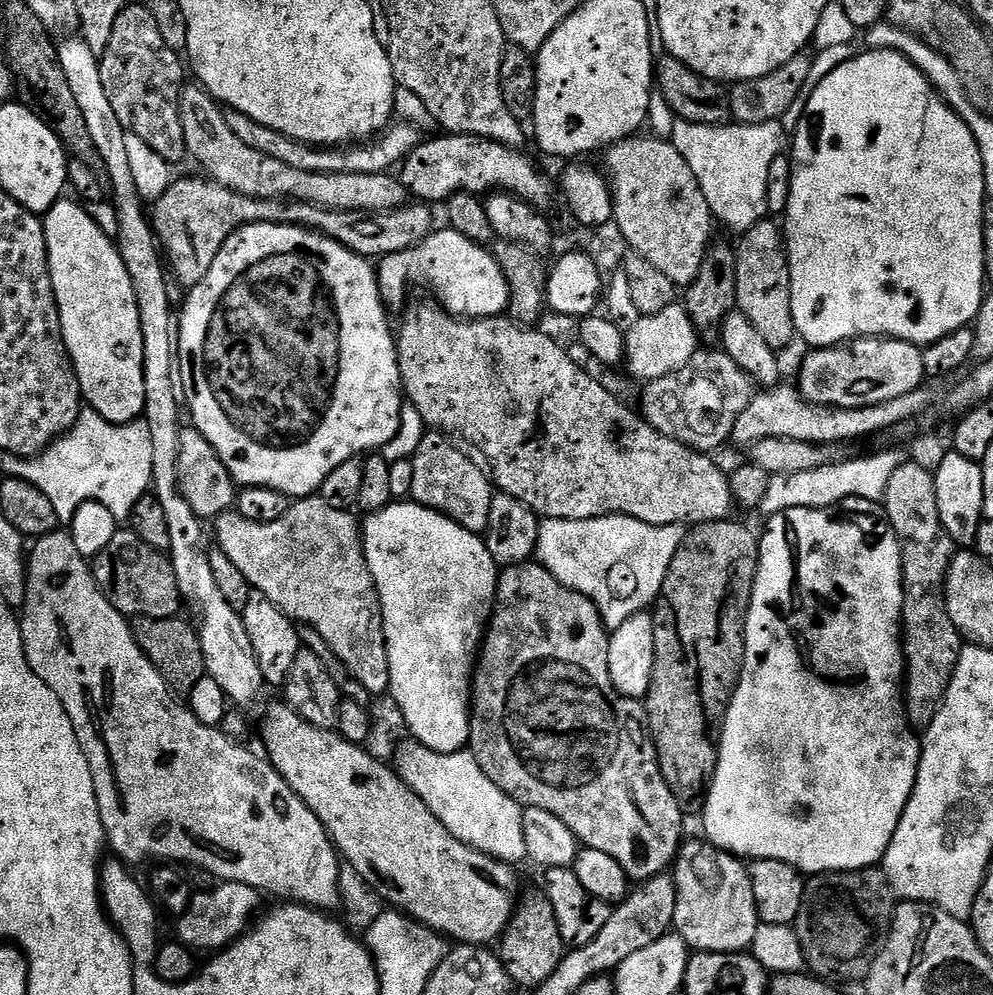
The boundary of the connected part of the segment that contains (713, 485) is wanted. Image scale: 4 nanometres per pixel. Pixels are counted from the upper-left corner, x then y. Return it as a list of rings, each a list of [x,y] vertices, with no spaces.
[[[428,298],[425,304],[420,304],[412,313],[404,326],[398,330],[398,351],[400,354],[400,383],[407,403],[413,404],[418,414],[423,418],[429,429],[453,434],[461,432],[482,455],[488,459],[487,467],[490,469],[491,479],[495,487],[501,492],[518,498],[531,508],[537,516],[544,520],[589,520],[603,516],[629,516],[638,518],[647,524],[657,524],[658,527],[667,524],[681,526],[699,526],[701,524],[714,524],[729,519],[734,505],[734,493],[729,473],[723,472],[712,461],[711,455],[695,452],[690,446],[678,442],[674,438],[666,438],[654,426],[650,426],[639,411],[627,408],[610,389],[603,383],[590,378],[571,361],[567,348],[563,348],[551,335],[536,332],[535,327],[521,326],[511,319],[492,316],[489,320],[470,320],[453,316],[444,305],[435,299]]]

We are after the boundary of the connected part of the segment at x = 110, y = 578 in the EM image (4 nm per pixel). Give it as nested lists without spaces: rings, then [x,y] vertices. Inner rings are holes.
[[[118,530],[110,546],[106,546],[106,550],[102,550],[102,554],[95,557],[94,575],[108,601],[123,616],[133,619],[177,617],[182,606],[184,607],[171,559],[142,541],[137,532]]]

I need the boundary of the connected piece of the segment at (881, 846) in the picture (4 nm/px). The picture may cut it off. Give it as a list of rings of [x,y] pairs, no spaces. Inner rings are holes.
[[[850,500],[850,501],[847,501],[847,504],[846,504],[846,508],[849,508],[849,510],[850,510],[850,511],[852,511],[852,513],[850,513],[850,514],[849,514],[849,516],[848,516],[848,520],[843,520],[843,518],[842,518],[842,517],[840,517],[840,516],[832,516],[832,515],[836,515],[836,514],[833,514],[833,513],[832,513],[832,512],[831,512],[831,511],[828,511],[828,510],[825,510],[825,509],[822,509],[822,508],[795,508],[795,509],[794,509],[794,510],[790,510],[790,511],[789,511],[789,512],[780,512],[780,513],[779,513],[779,514],[778,514],[778,515],[777,515],[777,516],[774,516],[774,517],[771,517],[771,519],[769,519],[769,520],[768,520],[768,521],[767,521],[767,522],[768,522],[768,523],[769,523],[769,524],[768,524],[768,533],[766,533],[766,534],[765,534],[765,533],[763,533],[763,535],[761,535],[761,536],[760,536],[760,568],[759,568],[759,569],[758,569],[758,571],[756,571],[756,585],[755,585],[755,586],[754,586],[754,590],[753,590],[753,591],[752,591],[752,605],[751,605],[751,606],[750,606],[750,610],[749,610],[749,611],[748,611],[748,631],[747,631],[747,632],[745,632],[745,633],[744,633],[744,667],[743,667],[743,669],[742,669],[742,675],[741,675],[741,677],[740,677],[740,682],[739,682],[739,684],[737,684],[737,686],[736,686],[736,690],[735,690],[735,692],[733,692],[733,693],[732,693],[732,702],[731,702],[731,704],[729,704],[729,706],[728,706],[728,715],[727,715],[727,716],[725,716],[725,717],[724,717],[724,719],[723,719],[723,721],[722,721],[722,733],[723,733],[723,732],[724,732],[724,737],[722,737],[722,738],[721,738],[721,737],[719,737],[719,740],[718,740],[718,747],[719,747],[719,749],[720,749],[720,761],[719,761],[719,762],[718,762],[718,766],[717,766],[717,767],[716,767],[716,777],[714,777],[714,779],[712,779],[712,783],[711,783],[711,785],[710,785],[710,787],[709,787],[709,789],[708,789],[708,791],[707,791],[707,793],[706,793],[706,803],[705,803],[705,805],[704,805],[704,811],[703,811],[703,813],[702,813],[702,819],[704,819],[704,832],[705,832],[705,834],[706,834],[706,835],[708,835],[708,836],[705,836],[705,837],[706,837],[706,840],[707,840],[707,843],[709,843],[709,844],[711,844],[711,845],[712,845],[712,847],[713,847],[713,848],[721,848],[721,850],[723,850],[723,852],[731,852],[731,853],[732,853],[732,855],[734,855],[734,856],[739,856],[739,857],[741,857],[741,858],[743,858],[743,859],[744,859],[744,860],[745,860],[745,861],[748,861],[748,862],[751,862],[751,861],[753,861],[753,860],[773,860],[773,861],[774,861],[774,862],[786,862],[786,863],[787,863],[787,864],[789,864],[789,865],[790,865],[790,866],[794,866],[794,867],[795,867],[795,868],[797,868],[797,869],[798,869],[798,871],[799,871],[799,872],[802,872],[802,873],[805,873],[805,874],[807,874],[807,875],[808,875],[808,876],[809,876],[809,877],[812,877],[812,876],[820,876],[820,875],[822,875],[822,874],[823,874],[823,872],[828,872],[828,873],[827,873],[827,874],[839,874],[839,873],[841,873],[841,872],[859,872],[859,873],[861,873],[861,872],[863,872],[863,871],[864,871],[864,869],[865,869],[865,868],[874,868],[874,867],[877,867],[877,865],[879,865],[879,864],[880,864],[880,863],[881,863],[881,862],[880,862],[880,861],[879,861],[879,860],[880,860],[880,859],[881,859],[881,861],[883,861],[883,860],[884,860],[884,859],[885,859],[885,857],[887,857],[887,855],[888,855],[888,847],[889,847],[889,846],[891,846],[891,845],[892,845],[892,839],[893,839],[893,838],[894,838],[894,836],[895,836],[895,834],[896,834],[896,831],[897,831],[897,830],[898,830],[898,828],[899,828],[899,826],[900,826],[900,819],[902,819],[902,817],[903,817],[903,816],[904,816],[904,811],[905,811],[905,810],[906,810],[906,808],[907,808],[907,806],[908,806],[908,803],[910,803],[910,801],[911,801],[911,800],[912,800],[912,791],[914,791],[914,790],[915,790],[915,789],[916,789],[916,779],[917,779],[917,778],[918,778],[918,770],[919,770],[919,769],[920,769],[920,757],[921,757],[921,755],[922,755],[922,740],[921,740],[921,737],[920,737],[920,736],[919,736],[919,735],[917,735],[917,736],[915,736],[915,734],[914,734],[914,733],[912,733],[912,724],[911,724],[911,722],[912,722],[912,723],[913,723],[913,721],[912,721],[912,720],[911,720],[911,719],[910,719],[910,708],[909,708],[909,705],[908,705],[908,704],[907,704],[907,703],[906,703],[906,661],[905,661],[905,659],[904,659],[904,641],[903,641],[903,639],[902,639],[902,621],[903,621],[903,618],[904,618],[904,549],[903,549],[903,547],[902,547],[902,541],[901,541],[901,539],[900,539],[900,535],[898,535],[898,533],[897,533],[897,532],[895,532],[895,530],[894,530],[894,529],[893,529],[893,528],[892,528],[892,524],[891,524],[891,523],[890,523],[890,521],[888,521],[888,514],[887,514],[887,512],[885,512],[885,511],[884,511],[884,509],[883,509],[883,507],[881,507],[881,505],[880,505],[880,504],[879,504],[879,503],[877,503],[877,501],[875,501],[875,500]]]

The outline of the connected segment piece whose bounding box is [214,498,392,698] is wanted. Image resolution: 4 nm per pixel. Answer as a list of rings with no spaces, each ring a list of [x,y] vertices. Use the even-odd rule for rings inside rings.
[[[300,498],[293,503],[291,510],[278,522],[270,524],[250,522],[250,518],[242,518],[239,512],[229,510],[216,517],[214,527],[216,527],[216,540],[220,543],[221,550],[224,551],[225,561],[228,564],[238,566],[238,570],[242,570],[242,574],[248,579],[248,583],[252,585],[253,589],[266,594],[266,598],[270,598],[270,602],[274,602],[274,606],[278,606],[278,610],[282,610],[297,625],[305,624],[314,630],[318,630],[318,634],[322,634],[322,638],[326,638],[330,650],[334,650],[334,654],[338,654],[338,658],[342,658],[342,662],[350,670],[352,677],[362,686],[366,686],[369,697],[376,698],[376,696],[382,695],[383,692],[385,695],[391,689],[390,662],[386,650],[386,634],[384,633],[384,619],[380,609],[380,595],[370,572],[368,558],[364,553],[362,524],[359,519],[356,521],[352,515],[351,511],[334,510],[334,506],[330,506],[323,498]]]

